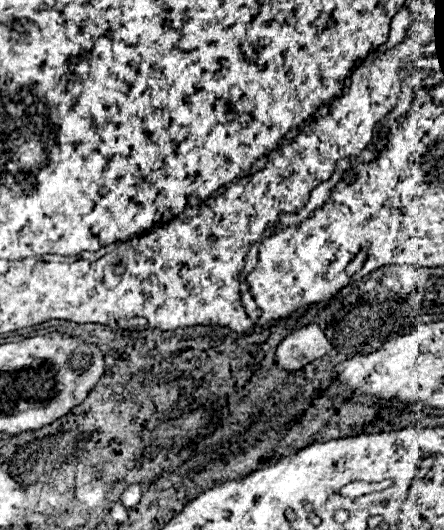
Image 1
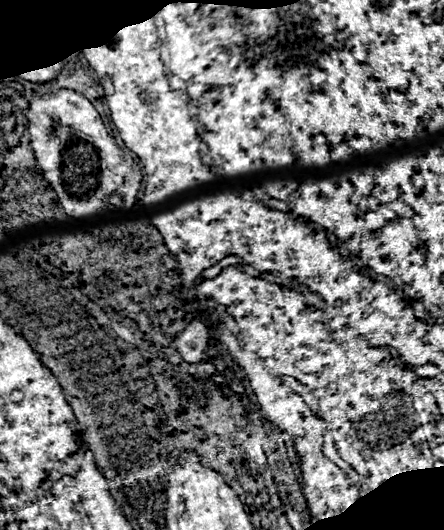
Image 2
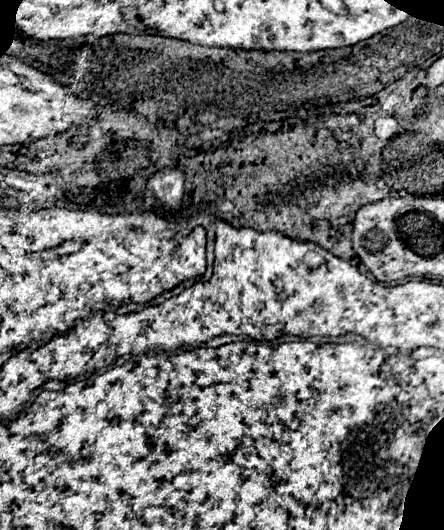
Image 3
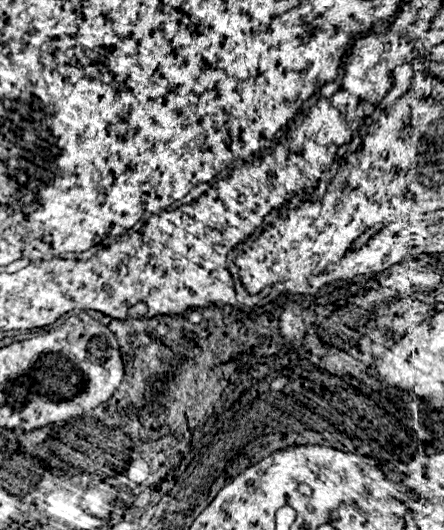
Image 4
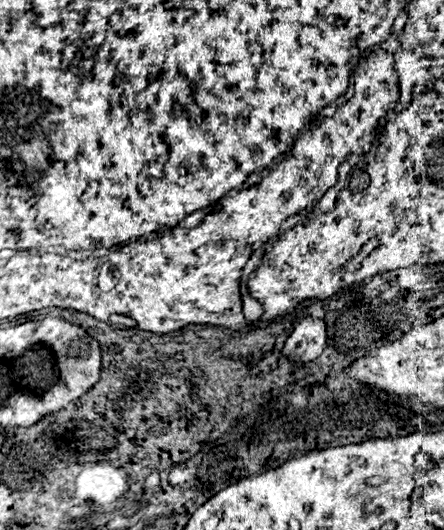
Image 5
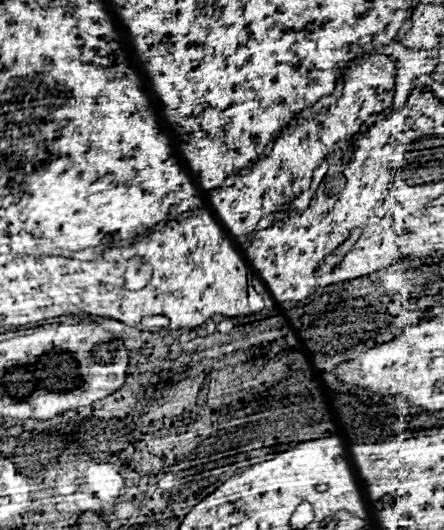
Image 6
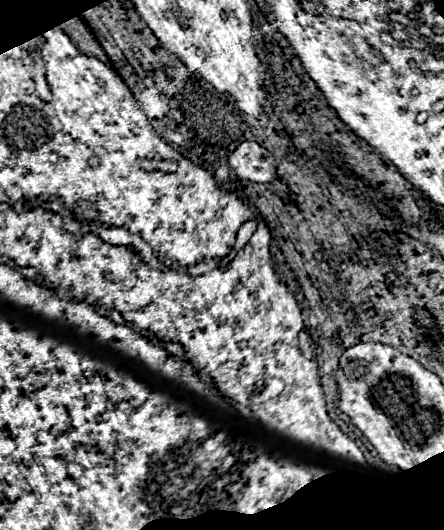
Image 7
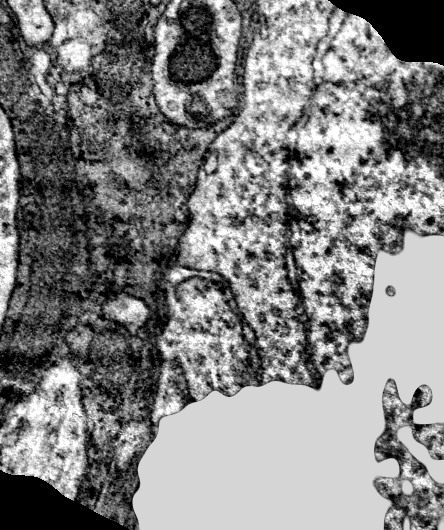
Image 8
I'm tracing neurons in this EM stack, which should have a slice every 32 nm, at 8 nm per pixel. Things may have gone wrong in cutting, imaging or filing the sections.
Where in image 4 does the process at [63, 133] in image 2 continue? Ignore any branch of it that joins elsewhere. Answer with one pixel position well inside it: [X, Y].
[31, 382]

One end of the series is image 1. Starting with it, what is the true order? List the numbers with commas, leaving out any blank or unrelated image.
1, 7, 5, 6, 8, 4, 3, 2

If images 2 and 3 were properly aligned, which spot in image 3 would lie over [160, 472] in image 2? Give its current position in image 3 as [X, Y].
[71, 86]

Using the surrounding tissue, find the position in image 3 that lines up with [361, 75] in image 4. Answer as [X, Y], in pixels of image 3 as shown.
[23, 382]

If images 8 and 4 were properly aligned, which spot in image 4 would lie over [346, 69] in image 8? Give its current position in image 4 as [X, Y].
[5, 243]

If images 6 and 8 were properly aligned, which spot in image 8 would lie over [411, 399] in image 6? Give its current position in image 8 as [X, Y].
[23, 396]

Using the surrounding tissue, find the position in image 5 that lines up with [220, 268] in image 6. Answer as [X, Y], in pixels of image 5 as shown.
[197, 282]

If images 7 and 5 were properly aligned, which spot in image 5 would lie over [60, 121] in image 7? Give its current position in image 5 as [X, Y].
[441, 198]

